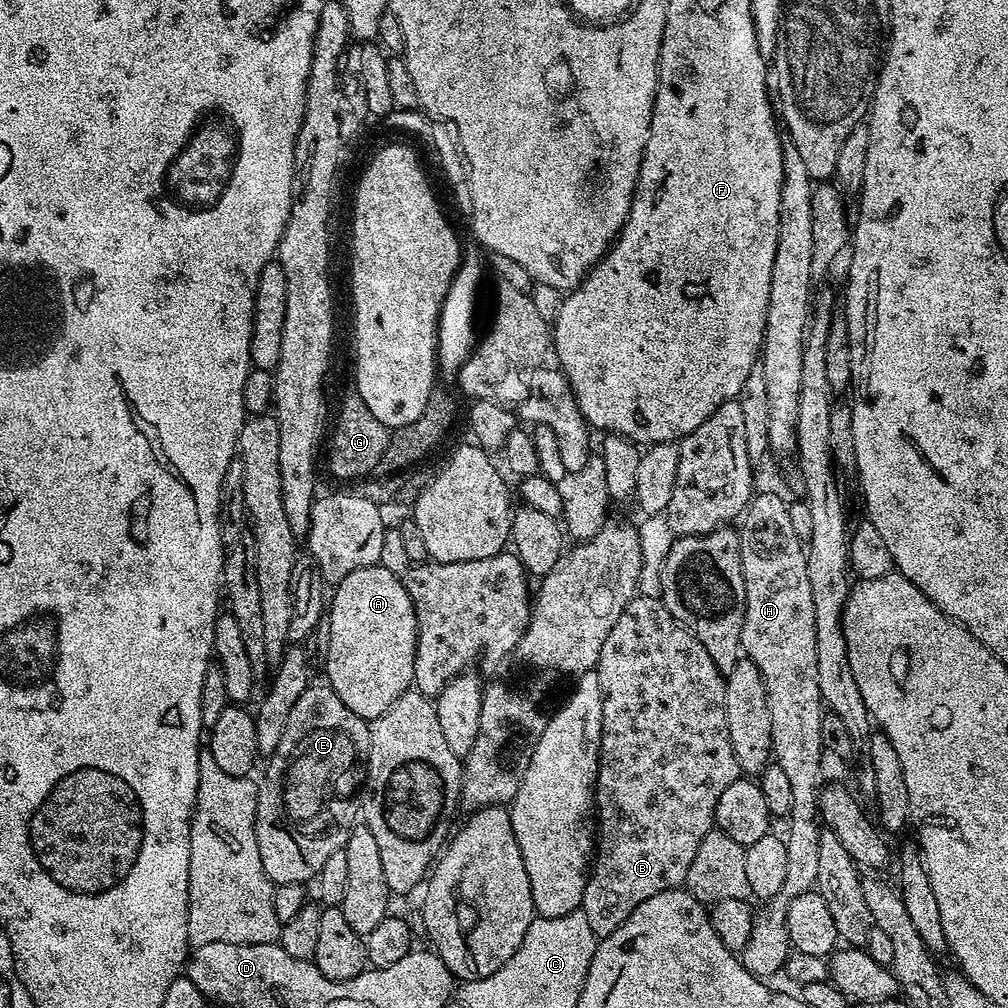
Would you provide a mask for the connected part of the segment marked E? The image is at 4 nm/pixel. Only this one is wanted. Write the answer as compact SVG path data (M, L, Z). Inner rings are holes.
M309 683L308 689L294 702L294 710L290 710L290 719L286 722L286 730L282 734L282 742L278 742L278 750L274 750L272 756L267 757L264 768L264 781L258 784L258 802L256 803L256 837L258 838L258 854L262 858L262 870L272 879L273 885L278 884L302 884L307 885L315 881L318 870L322 870L322 865L326 863L326 858L334 854L334 850L343 848L350 838L350 830L355 828L358 817L362 812L362 789L364 779L368 777L368 747L370 746L370 734L368 729L369 721L358 718L350 710L346 710L346 702L334 694L334 690L329 688L327 683Z

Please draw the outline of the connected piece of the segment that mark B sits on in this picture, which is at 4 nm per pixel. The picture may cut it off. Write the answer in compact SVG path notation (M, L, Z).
M637 594L622 610L618 622L614 622L614 630L610 630L606 643L602 645L602 654L598 658L594 671L598 674L598 682L602 690L602 734L600 735L600 768L596 771L596 787L594 789L594 808L600 812L598 820L598 839L594 844L594 863L591 865L586 890L582 894L580 908L586 914L586 922L590 922L590 930L594 930L597 938L614 934L630 914L646 898L654 898L654 894L662 894L662 890L684 888L686 870L690 870L690 862L694 862L694 854L702 843L707 832L713 831L716 822L718 798L730 786L730 782L741 779L738 758L734 758L734 746L730 744L730 730L726 726L726 686L725 673L714 666L714 658L706 654L706 646L698 642L692 631L679 624L666 610L663 600L654 596Z

